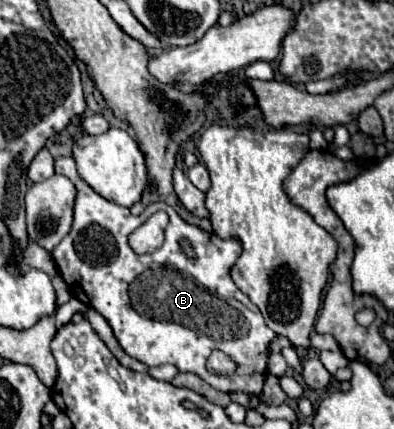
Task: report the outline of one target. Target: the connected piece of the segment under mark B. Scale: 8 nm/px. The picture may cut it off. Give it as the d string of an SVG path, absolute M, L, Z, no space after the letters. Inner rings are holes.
M57 158L55 160L55 172L67 176L75 188L77 188L77 200L75 200L75 220L71 226L71 232L53 248L53 258L59 266L59 272L63 280L69 286L71 296L83 298L83 302L91 308L95 308L103 318L111 324L117 342L121 348L139 362L147 366L161 366L161 364L173 364L179 368L179 372L191 372L203 378L207 384L211 384L215 390L221 392L245 392L249 396L259 396L265 384L267 374L267 362L269 362L269 346L277 338L277 334L267 328L259 308L247 300L247 296L235 286L235 282L229 276L231 266L237 262L241 254L241 242L237 238L219 238L213 232L205 232L193 224L187 224L175 208L171 208L165 202L149 204L141 216L133 216L127 208L117 206L105 198L101 198L91 186L87 186L81 176L75 170L73 158ZM157 210L165 210L169 214L169 224L165 228L165 240L163 246L151 254L135 254L129 246L129 232L139 228L151 214ZM185 236L191 240L197 258L187 258L179 248L179 238ZM191 328L205 328L205 334L199 334ZM219 348L221 352L229 354L237 364L237 372L231 376L211 376L205 368L207 356L211 350Z

